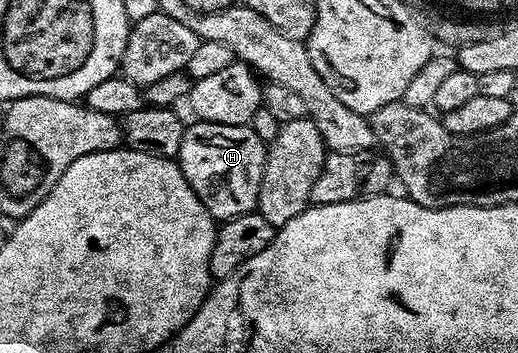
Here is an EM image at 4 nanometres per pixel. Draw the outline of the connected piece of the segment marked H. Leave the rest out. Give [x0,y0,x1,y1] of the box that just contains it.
[178,119,266,223]

